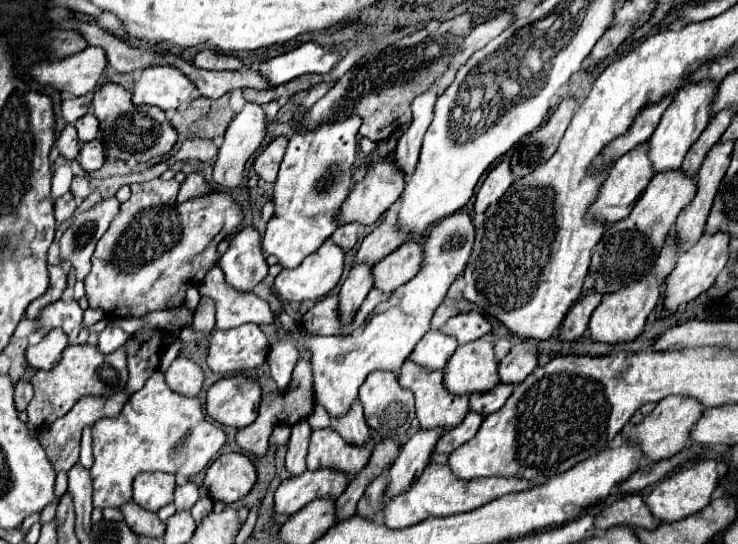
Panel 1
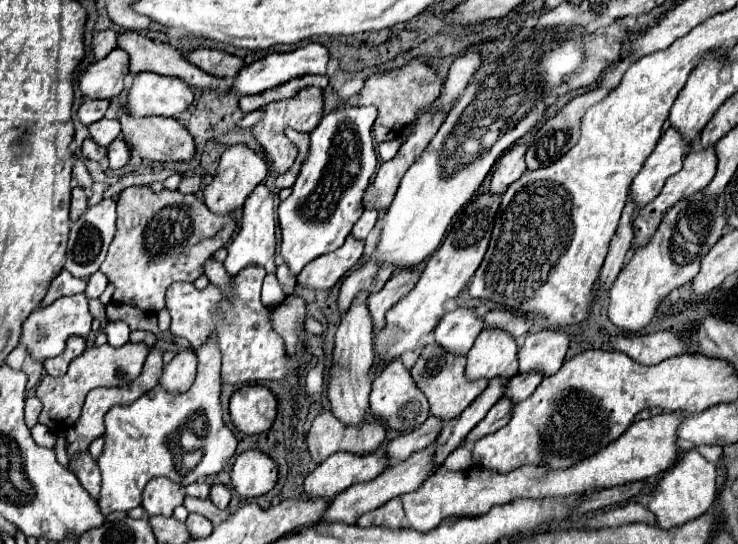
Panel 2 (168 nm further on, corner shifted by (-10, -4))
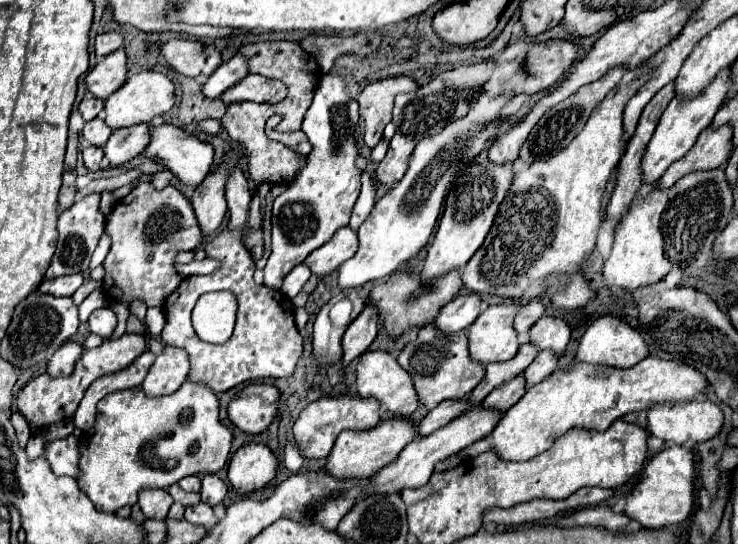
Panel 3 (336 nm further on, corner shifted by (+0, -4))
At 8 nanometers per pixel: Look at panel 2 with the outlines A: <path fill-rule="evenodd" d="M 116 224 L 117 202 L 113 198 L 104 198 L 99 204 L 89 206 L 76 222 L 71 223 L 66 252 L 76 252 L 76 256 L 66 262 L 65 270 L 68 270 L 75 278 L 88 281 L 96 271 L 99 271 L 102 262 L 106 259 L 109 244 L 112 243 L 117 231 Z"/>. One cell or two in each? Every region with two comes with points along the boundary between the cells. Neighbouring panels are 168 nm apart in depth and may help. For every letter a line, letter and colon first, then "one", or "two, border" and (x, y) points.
A: one

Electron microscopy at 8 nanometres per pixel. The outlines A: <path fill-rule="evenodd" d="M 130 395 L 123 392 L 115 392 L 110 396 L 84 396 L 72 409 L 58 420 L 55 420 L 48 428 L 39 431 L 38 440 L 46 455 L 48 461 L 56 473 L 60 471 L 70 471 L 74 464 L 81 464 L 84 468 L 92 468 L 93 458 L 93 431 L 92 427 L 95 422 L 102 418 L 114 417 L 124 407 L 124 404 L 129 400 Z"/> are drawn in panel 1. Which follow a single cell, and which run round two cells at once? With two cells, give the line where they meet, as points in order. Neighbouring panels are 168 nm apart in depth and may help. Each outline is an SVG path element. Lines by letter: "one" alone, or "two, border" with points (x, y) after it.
A: two, border (90, 427), (88, 426), (80, 435), (79, 462)

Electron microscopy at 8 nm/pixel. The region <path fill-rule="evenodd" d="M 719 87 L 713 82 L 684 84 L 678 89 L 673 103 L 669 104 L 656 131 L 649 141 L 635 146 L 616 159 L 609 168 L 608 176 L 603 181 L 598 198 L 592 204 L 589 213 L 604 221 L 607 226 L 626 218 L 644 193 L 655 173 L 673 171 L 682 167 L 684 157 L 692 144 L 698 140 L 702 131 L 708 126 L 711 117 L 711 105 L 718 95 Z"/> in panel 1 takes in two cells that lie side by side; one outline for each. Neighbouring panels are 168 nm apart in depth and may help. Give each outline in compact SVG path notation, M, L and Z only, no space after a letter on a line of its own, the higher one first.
M713 82L684 84L678 89L673 103L669 104L656 131L649 138L648 155L655 173L673 171L682 167L684 157L692 144L698 140L708 126L711 117L711 105L718 95L719 87Z
M649 141L638 144L631 152L626 152L626 154L616 159L611 168L609 168L608 176L603 181L598 198L596 198L589 211L591 215L604 221L607 226L626 218L632 212L640 195L644 193L644 190L648 187L648 183L655 176L655 171L648 155L648 145Z

